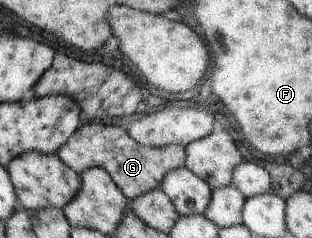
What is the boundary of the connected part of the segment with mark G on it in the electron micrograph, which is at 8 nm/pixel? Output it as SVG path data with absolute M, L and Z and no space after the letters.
M100 121L82 123L56 154L68 168L72 168L79 175L94 166L104 168L130 202L160 187L162 178L168 172L184 167L186 162L185 149L178 144L164 146L164 148L150 148L136 142L122 127Z

